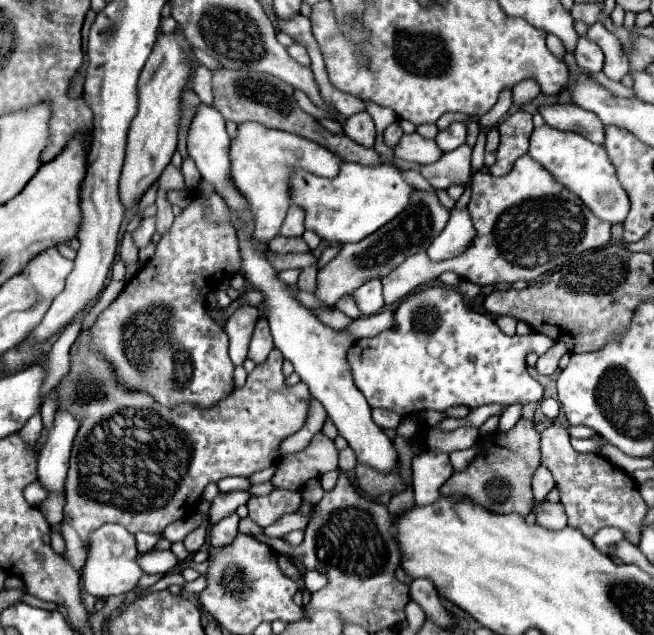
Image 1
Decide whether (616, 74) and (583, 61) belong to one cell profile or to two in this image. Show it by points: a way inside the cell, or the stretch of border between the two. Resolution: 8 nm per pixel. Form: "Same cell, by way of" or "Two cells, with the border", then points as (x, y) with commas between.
Two cells, with the border (585, 35), (587, 36), (587, 39), (593, 40), (596, 44), (598, 44), (598, 46), (602, 49), (602, 52), (604, 52), (605, 62), (602, 71)

